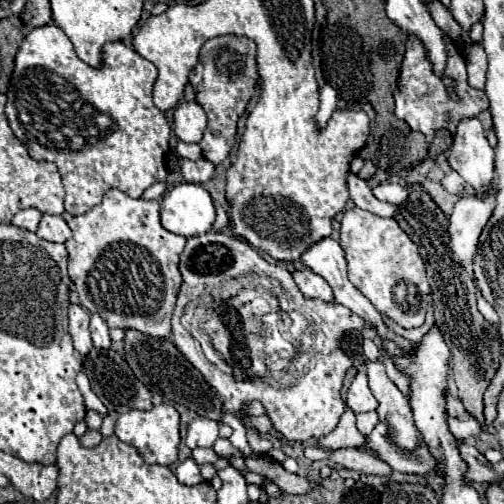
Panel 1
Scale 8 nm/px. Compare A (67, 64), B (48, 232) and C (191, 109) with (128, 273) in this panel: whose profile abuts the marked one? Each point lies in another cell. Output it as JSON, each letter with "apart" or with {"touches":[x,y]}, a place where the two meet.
{"A":{"touches":[101,199]},"B":{"touches":[70,229]},"C":"apart"}

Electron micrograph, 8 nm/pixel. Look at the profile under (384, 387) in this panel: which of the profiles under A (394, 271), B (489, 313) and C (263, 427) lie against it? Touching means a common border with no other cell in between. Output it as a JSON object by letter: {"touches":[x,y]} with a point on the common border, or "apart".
{"A":"apart","B":"apart","C":"apart"}

